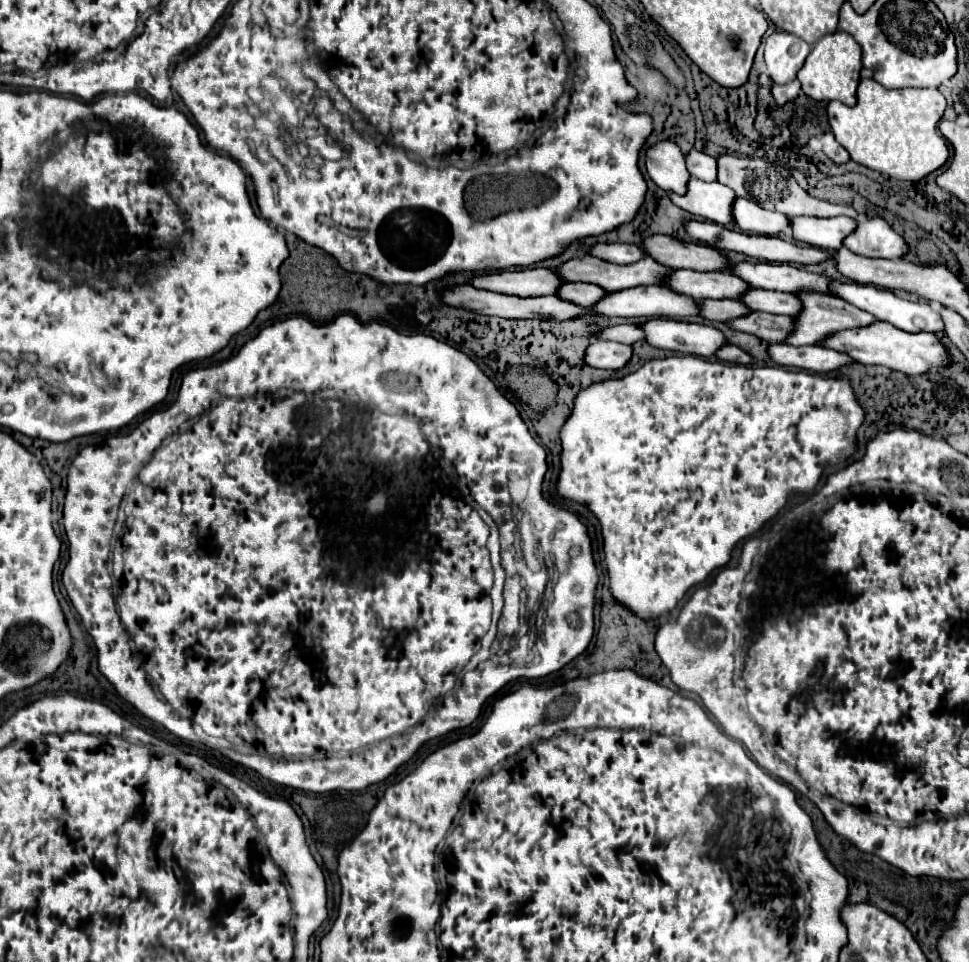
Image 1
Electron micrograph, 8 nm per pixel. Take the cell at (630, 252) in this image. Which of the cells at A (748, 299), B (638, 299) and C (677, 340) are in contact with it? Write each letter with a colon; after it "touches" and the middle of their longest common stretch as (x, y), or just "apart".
A: apart
B: apart
C: apart

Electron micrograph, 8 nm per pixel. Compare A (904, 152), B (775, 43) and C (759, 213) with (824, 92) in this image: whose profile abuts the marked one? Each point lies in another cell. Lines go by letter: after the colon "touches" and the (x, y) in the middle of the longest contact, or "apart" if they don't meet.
A: touches (846, 103)
B: touches (799, 70)
C: apart

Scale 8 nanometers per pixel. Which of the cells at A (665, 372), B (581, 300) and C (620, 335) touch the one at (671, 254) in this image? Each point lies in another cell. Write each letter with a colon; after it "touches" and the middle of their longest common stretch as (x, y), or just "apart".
A: apart
B: apart
C: apart

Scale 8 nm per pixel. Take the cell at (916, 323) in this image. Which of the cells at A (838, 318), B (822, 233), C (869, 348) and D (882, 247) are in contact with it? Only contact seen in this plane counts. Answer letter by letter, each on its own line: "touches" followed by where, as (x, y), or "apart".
A: touches (854, 305)
B: apart
C: touches (904, 329)
D: apart

